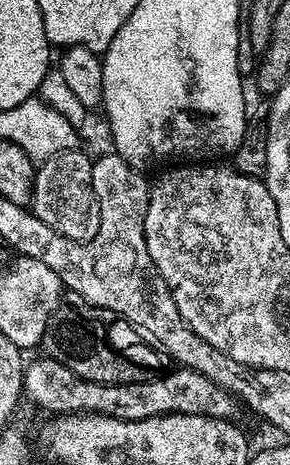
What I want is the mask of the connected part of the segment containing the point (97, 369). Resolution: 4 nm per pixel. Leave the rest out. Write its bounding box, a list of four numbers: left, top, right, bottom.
[39,305,166,383]

